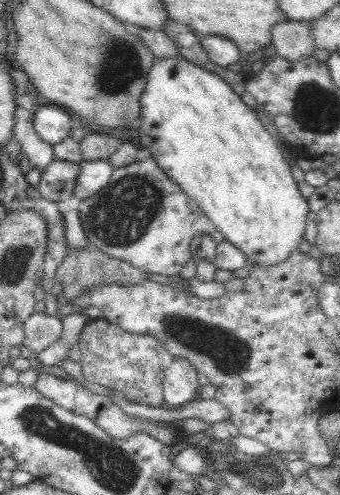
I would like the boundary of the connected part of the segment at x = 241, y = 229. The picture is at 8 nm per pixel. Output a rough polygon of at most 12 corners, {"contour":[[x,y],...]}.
{"contour":[[155,59],[145,154],[249,264],[288,260],[308,198],[225,79]]}

